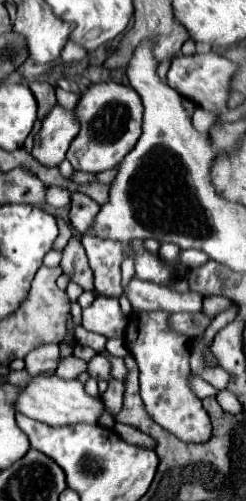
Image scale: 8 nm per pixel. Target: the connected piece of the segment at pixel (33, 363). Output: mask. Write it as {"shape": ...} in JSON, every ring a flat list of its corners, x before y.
{"shape":[[41,344,25,356,25,364,29,374,39,374,45,370,55,370,59,366,59,346,57,344]]}

